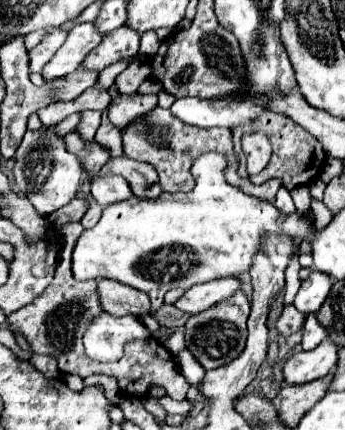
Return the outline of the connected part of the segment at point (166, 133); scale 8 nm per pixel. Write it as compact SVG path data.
M156 107L152 113L144 115L142 119L134 121L130 127L126 127L122 131L122 141L124 141L124 153L134 159L134 161L146 161L150 163L160 177L160 187L166 193L176 193L176 191L190 191L194 187L194 177L190 173L190 165L208 151L218 151L226 157L226 169L224 175L228 175L228 183L242 187L244 191L258 195L262 199L274 199L278 187L282 185L280 179L270 179L270 185L254 185L248 179L238 177L236 173L236 157L234 157L234 149L232 149L232 131L230 129L198 129L198 127L190 127L178 119L174 119L174 115L170 113L170 109L162 109Z

